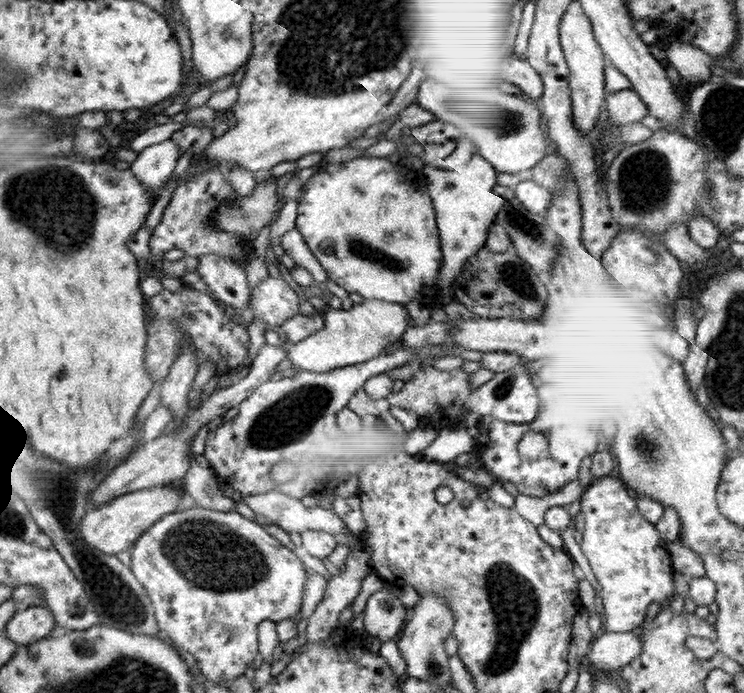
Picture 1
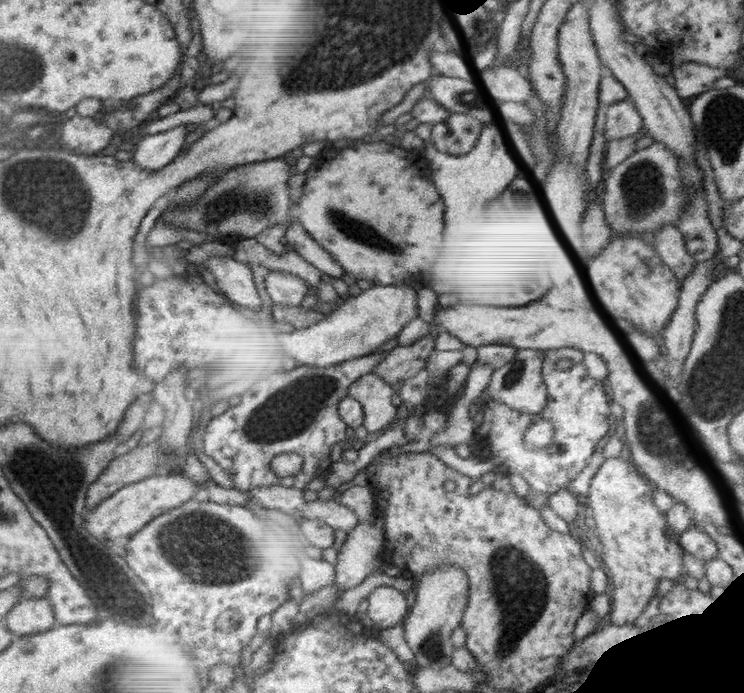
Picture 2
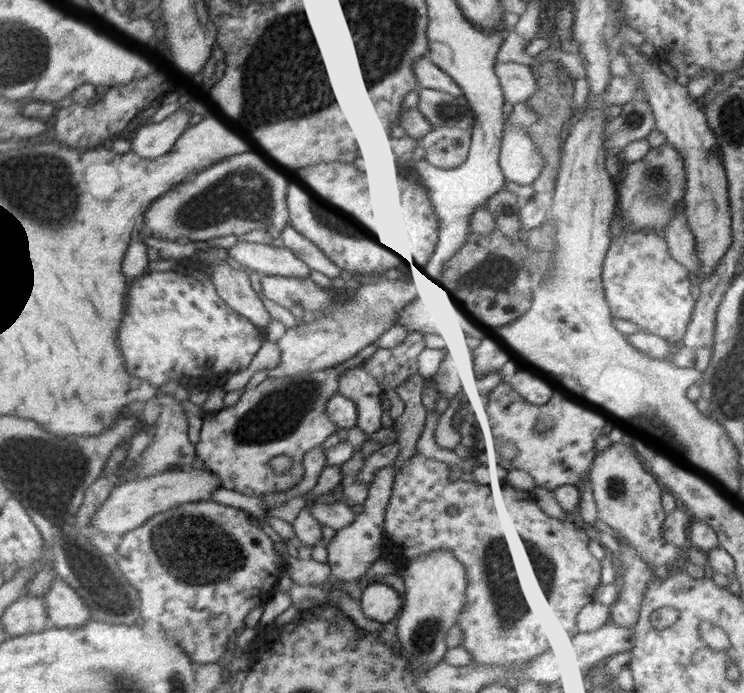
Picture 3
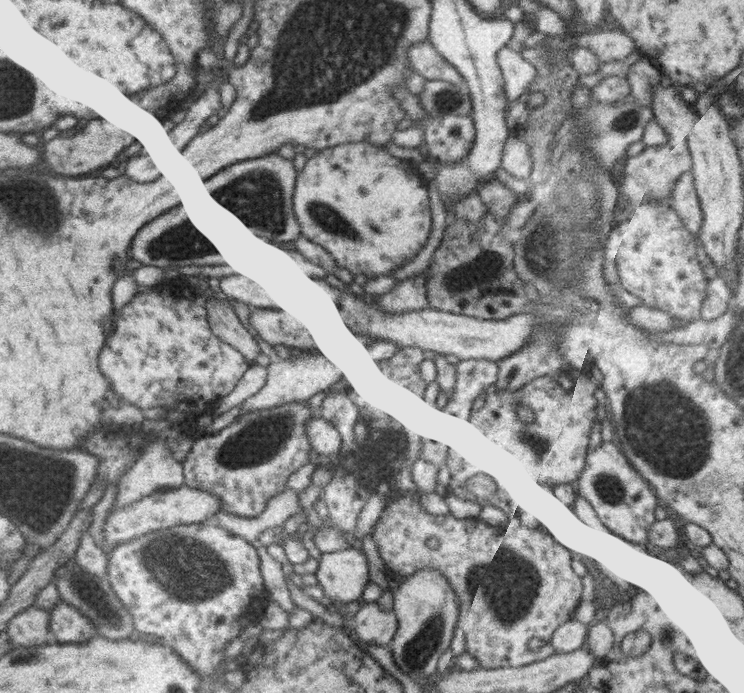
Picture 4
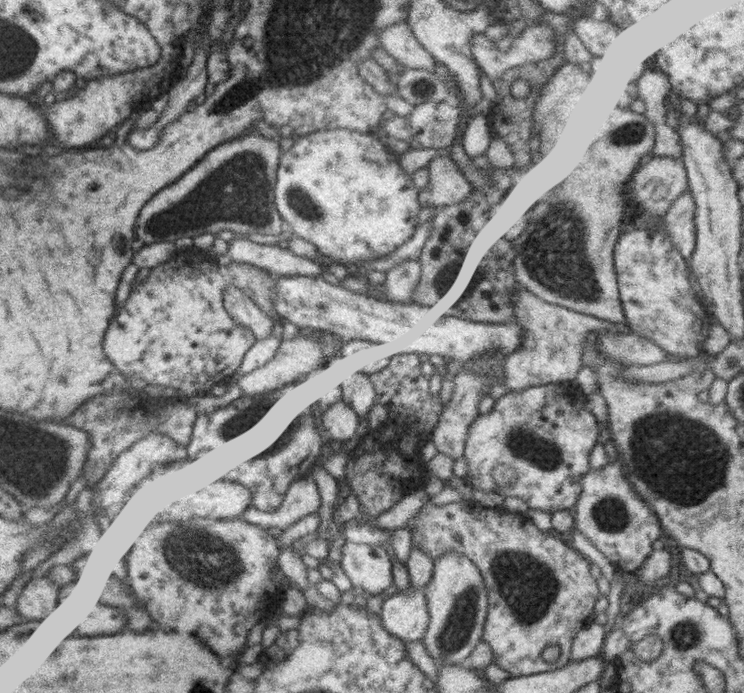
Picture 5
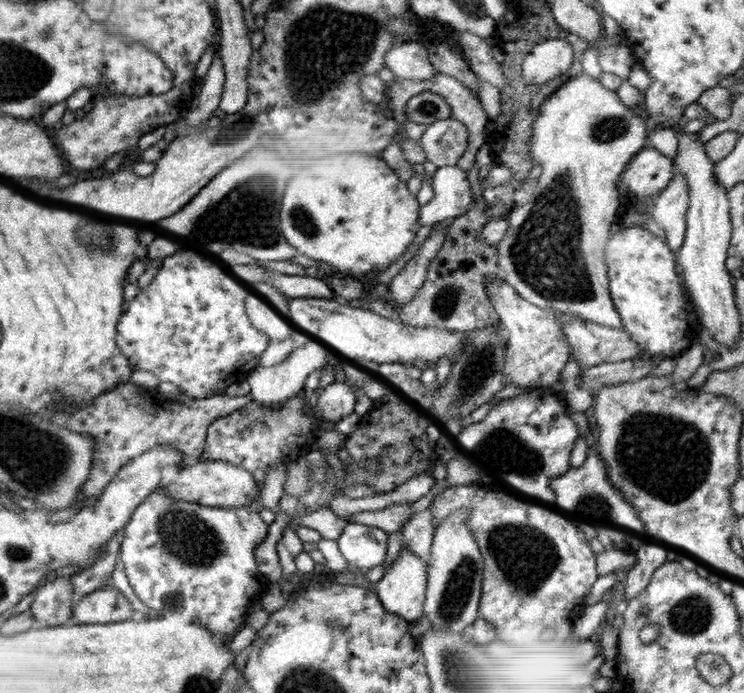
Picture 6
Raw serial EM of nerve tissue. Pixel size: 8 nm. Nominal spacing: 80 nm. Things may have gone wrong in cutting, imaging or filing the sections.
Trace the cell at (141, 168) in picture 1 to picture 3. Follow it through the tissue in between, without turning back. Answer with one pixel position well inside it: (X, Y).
(153, 141)

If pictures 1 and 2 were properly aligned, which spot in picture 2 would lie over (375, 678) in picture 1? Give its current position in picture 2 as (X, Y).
(375, 669)

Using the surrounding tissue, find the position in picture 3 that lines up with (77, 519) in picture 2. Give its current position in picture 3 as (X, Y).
(72, 519)

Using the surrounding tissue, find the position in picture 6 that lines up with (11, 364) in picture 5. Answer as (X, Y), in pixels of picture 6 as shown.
(23, 359)

